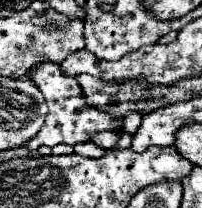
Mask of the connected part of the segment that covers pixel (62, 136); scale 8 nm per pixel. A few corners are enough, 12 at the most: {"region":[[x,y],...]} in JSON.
{"region":[[52,62],[28,78],[48,102],[26,148],[80,144],[118,120],[88,108],[76,78]]}

